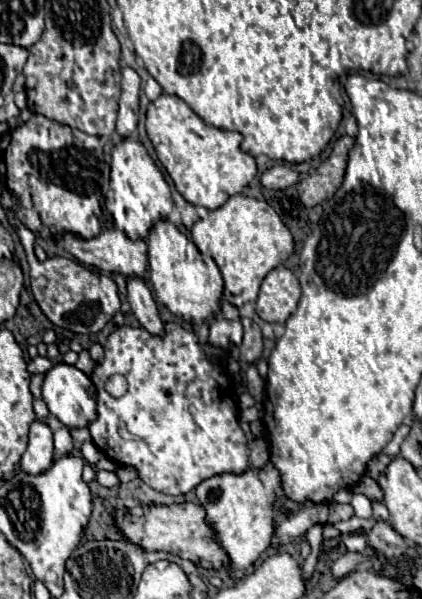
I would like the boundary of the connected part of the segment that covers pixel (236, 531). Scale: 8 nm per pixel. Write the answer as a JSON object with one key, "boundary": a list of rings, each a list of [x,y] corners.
{"boundary":[[[271,462],[265,470],[247,470],[245,474],[219,474],[203,480],[195,488],[199,504],[205,508],[205,520],[215,530],[219,546],[229,558],[229,576],[237,582],[245,576],[247,568],[257,562],[257,558],[269,548],[271,534],[275,528],[275,508],[273,502],[283,498],[279,472]]]}

